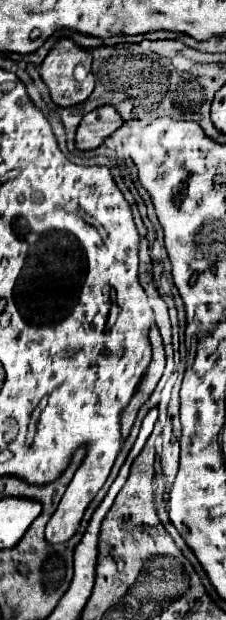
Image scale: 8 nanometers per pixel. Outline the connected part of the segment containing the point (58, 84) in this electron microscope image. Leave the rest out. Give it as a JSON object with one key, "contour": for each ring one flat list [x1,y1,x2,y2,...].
{"contour":[[61,38,49,50,47,58,41,66,41,78,49,86,51,98,59,106,73,106,85,102,85,98,93,92,95,80,89,72,85,82,77,82,73,78,75,64,83,62,87,70,91,70,91,54,89,50,77,46,71,38]]}

